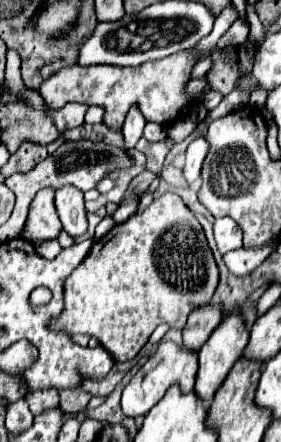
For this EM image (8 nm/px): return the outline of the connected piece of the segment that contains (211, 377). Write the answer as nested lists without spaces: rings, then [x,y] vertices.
[[[234,307],[220,321],[220,325],[214,329],[210,339],[198,351],[200,353],[200,369],[198,369],[198,377],[196,377],[196,393],[198,393],[198,397],[202,397],[204,401],[210,401],[214,397],[214,393],[218,391],[218,387],[222,385],[222,381],[226,379],[226,375],[234,367],[234,363],[238,361],[238,357],[242,357],[242,351],[246,349],[246,345],[248,345],[248,331],[244,327],[244,317],[242,317],[240,309]]]

